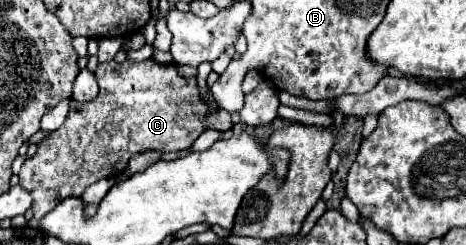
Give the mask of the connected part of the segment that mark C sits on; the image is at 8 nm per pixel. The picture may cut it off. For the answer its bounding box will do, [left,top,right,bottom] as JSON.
[19,59,211,229]

